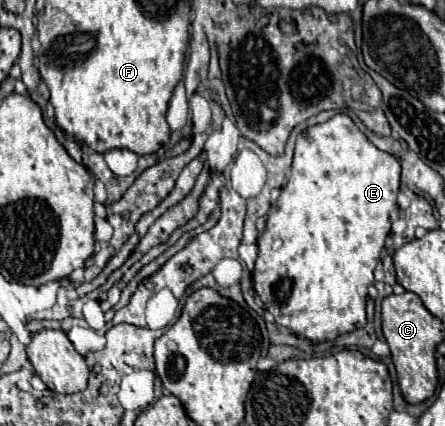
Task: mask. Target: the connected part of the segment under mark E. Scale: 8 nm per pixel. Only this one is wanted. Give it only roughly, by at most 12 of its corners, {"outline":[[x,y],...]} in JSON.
{"outline":[[297,136],[253,288],[313,344],[365,326],[401,165]]}

